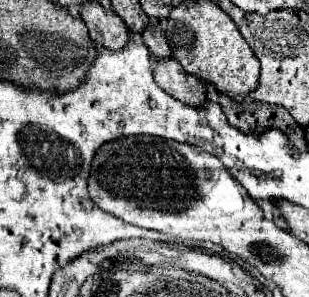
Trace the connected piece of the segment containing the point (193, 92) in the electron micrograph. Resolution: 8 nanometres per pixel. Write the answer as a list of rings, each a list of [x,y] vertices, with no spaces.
[[[173,58],[157,62],[157,66],[153,70],[153,76],[155,76],[155,82],[167,94],[185,102],[187,106],[203,106],[207,102],[203,82],[199,78],[187,74],[183,70],[183,66]]]

